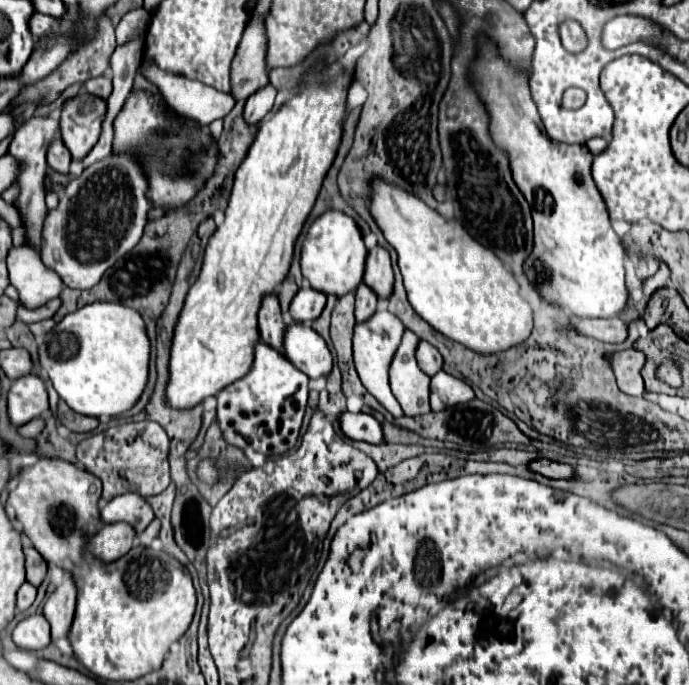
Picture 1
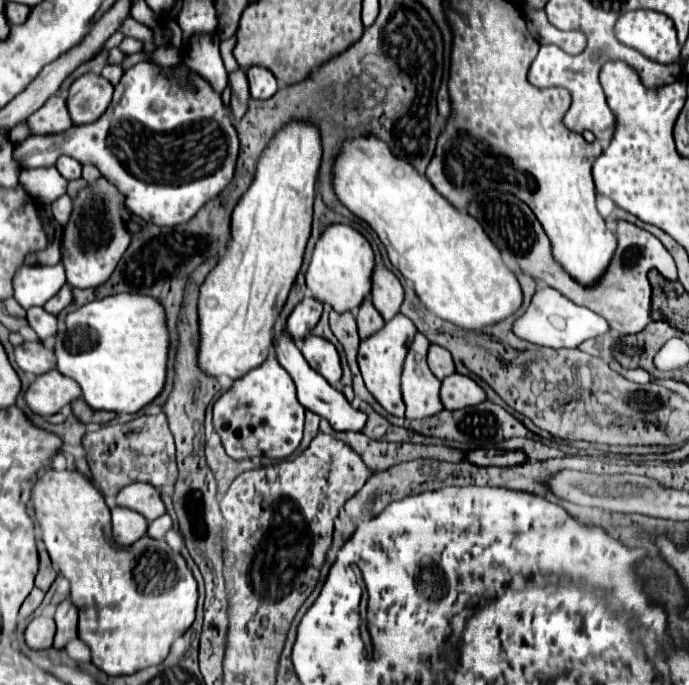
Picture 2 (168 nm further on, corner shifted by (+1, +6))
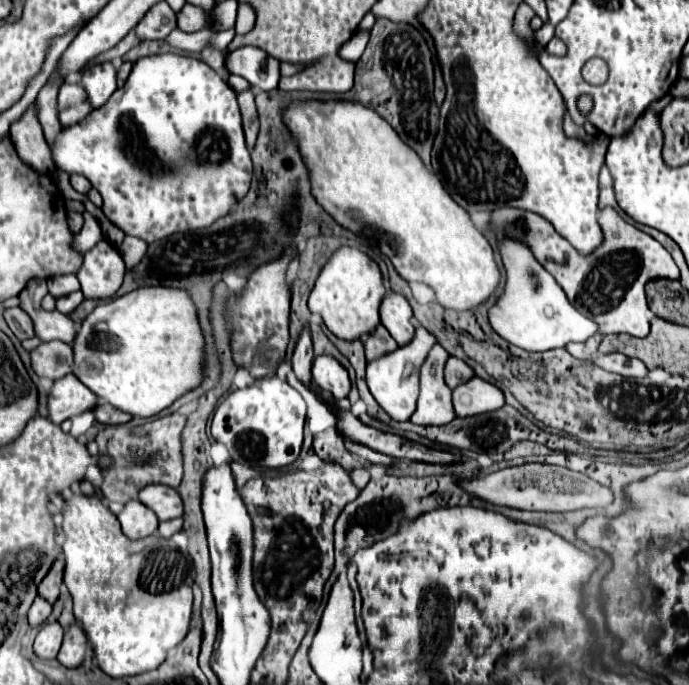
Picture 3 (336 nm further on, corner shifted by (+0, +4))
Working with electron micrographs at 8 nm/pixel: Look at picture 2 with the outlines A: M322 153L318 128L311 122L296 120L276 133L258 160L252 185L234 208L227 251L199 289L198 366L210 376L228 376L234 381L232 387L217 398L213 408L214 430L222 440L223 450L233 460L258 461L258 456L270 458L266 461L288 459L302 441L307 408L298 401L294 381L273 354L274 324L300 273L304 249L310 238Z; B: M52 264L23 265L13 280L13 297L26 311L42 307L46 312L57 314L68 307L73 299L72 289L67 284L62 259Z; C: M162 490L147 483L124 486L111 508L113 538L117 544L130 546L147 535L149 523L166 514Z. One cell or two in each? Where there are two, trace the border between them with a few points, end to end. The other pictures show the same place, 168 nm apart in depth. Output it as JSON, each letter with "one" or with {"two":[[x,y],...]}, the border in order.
{"A":{"two":[[272,354],[255,368],[250,369],[234,381]]},"B":{"two":[[66,284],[55,294],[42,305]]},"C":{"two":[[114,505],[130,507],[149,522]]}}

